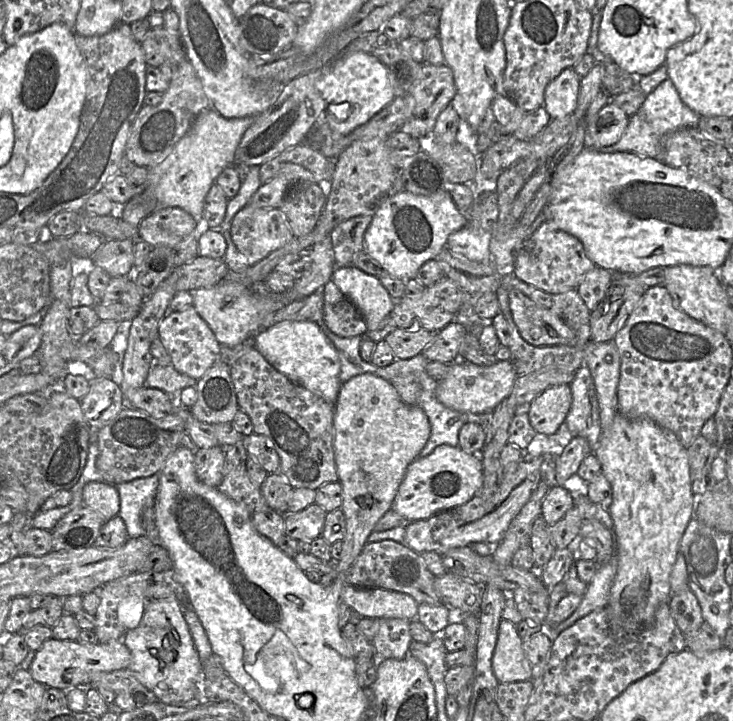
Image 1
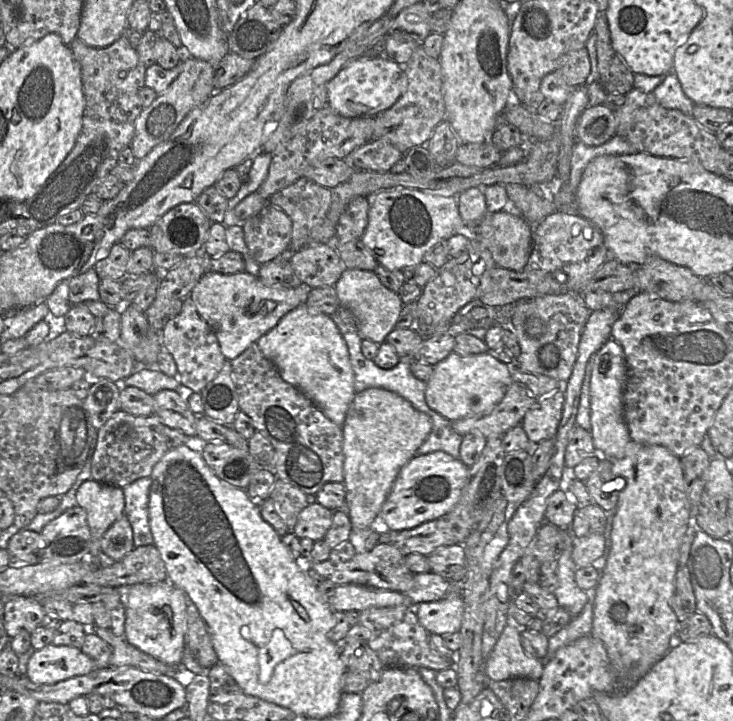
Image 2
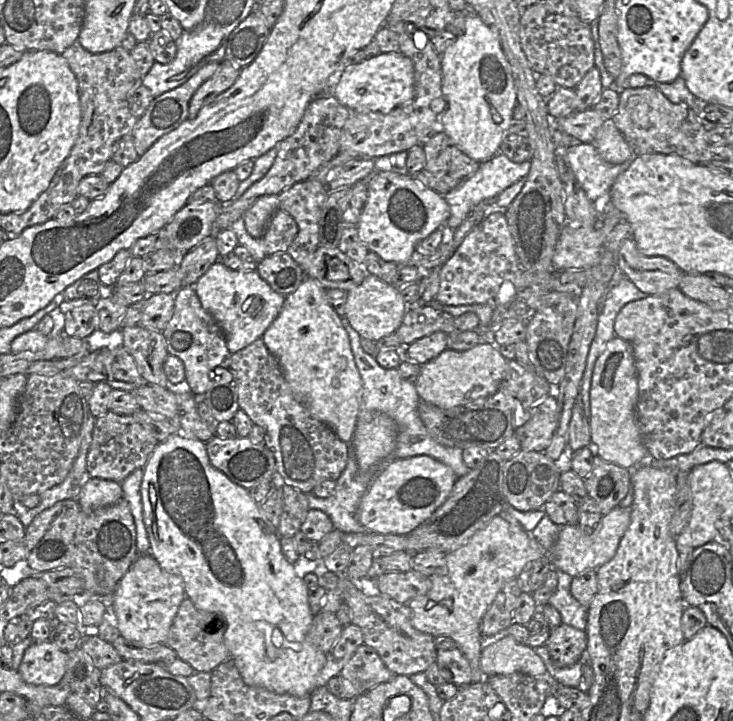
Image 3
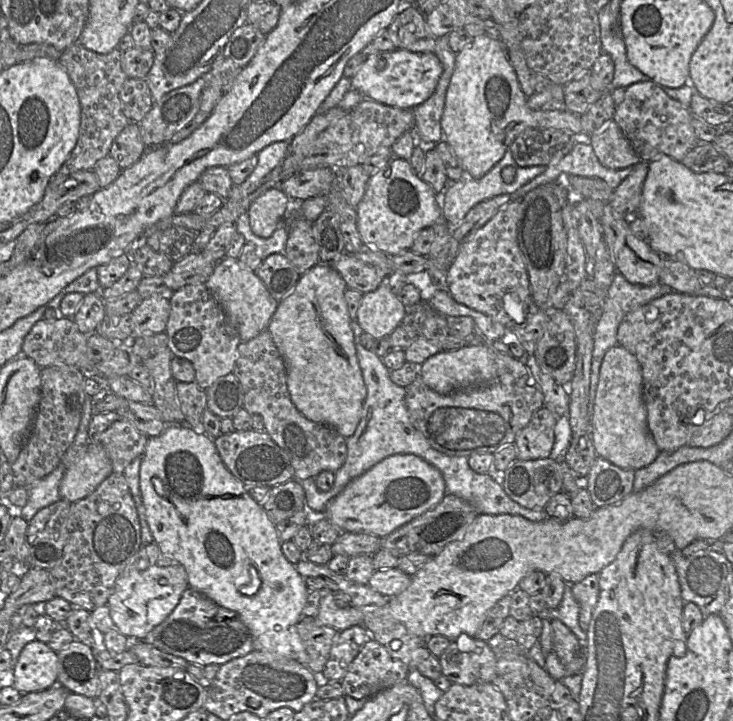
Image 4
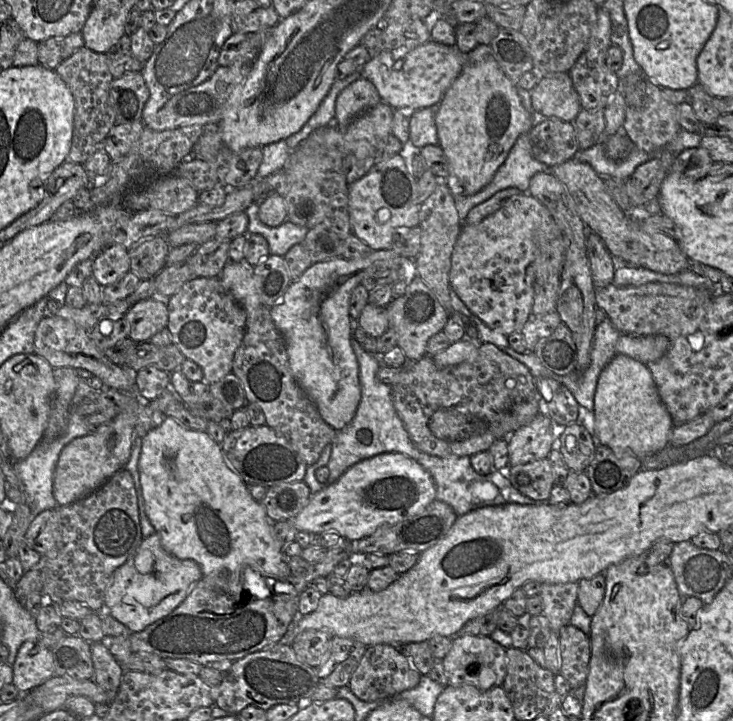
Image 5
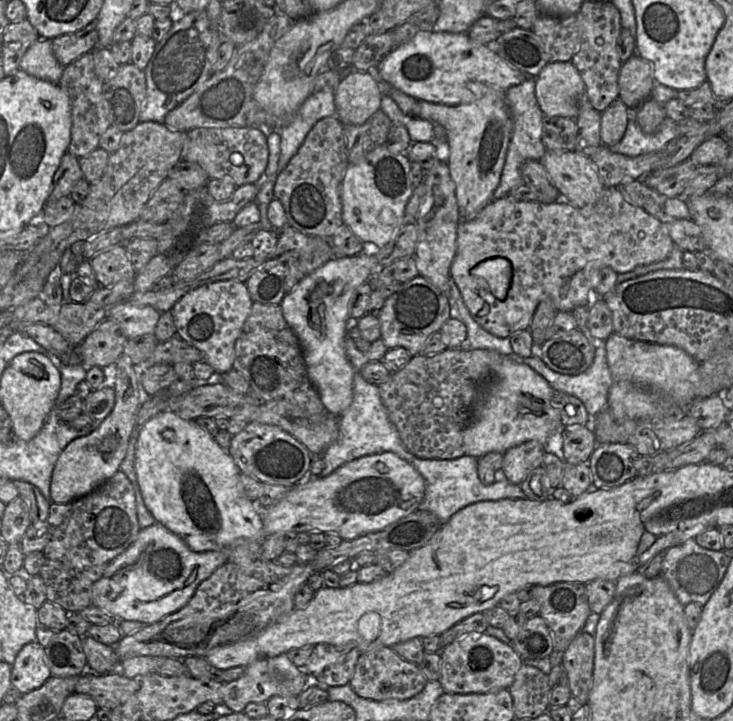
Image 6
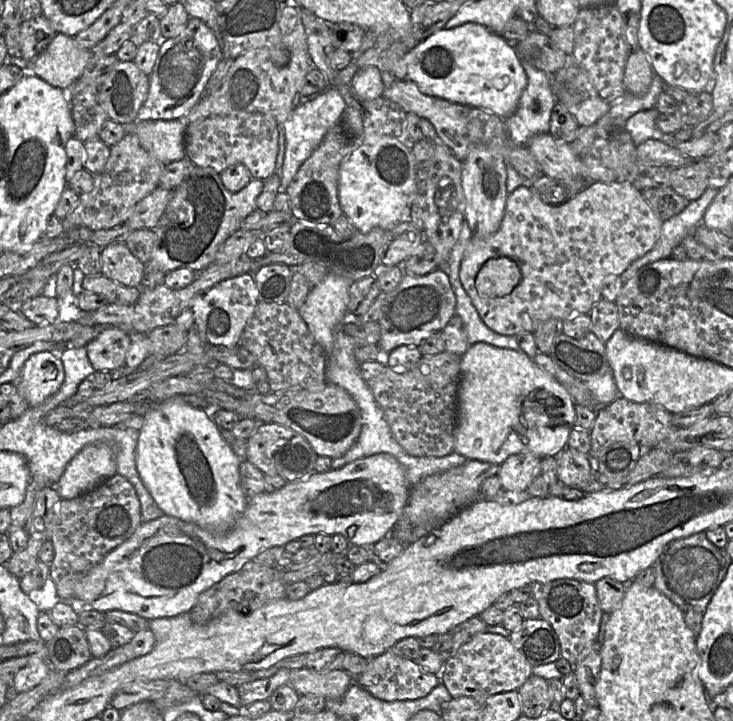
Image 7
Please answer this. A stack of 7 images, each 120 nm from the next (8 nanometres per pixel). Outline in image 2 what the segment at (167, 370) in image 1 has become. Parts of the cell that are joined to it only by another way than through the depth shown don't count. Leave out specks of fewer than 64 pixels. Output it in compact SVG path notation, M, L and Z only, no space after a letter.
M138 367L120 385L122 387L132 386L139 388L152 396L161 390L172 390L177 392L186 401L188 396L193 393L193 391L179 382L177 376L167 376L156 367Z

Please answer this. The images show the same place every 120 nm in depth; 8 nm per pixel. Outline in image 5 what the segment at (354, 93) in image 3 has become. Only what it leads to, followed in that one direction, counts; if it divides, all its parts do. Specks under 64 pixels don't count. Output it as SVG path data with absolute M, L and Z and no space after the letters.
M430 40L416 47L401 46L378 53L361 68L361 75L375 85L382 102L393 109L419 110L441 102L466 61L467 54L462 53L456 44L448 46Z

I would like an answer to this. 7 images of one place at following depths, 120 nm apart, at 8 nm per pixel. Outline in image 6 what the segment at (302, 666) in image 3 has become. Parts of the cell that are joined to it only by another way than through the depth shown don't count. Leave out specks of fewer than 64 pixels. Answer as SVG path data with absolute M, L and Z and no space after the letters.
M161 412L151 418L139 429L139 436L136 443L134 469L137 482L140 488L142 499L146 508L159 523L172 533L181 537L188 547L195 552L220 551L226 554L228 562L241 566L247 566L261 559L261 546L265 539L260 509L251 502L243 493L240 482L240 471L228 451L224 450L215 439L194 420L184 420L172 412Z

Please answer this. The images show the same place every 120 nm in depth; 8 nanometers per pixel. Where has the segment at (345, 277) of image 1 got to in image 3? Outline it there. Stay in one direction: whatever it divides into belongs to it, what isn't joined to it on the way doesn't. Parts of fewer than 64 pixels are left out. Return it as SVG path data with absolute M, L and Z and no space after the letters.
M367 274L362 283L347 291L345 316L350 325L362 338L373 341L394 333L400 326L407 303L398 288L381 280L375 275Z

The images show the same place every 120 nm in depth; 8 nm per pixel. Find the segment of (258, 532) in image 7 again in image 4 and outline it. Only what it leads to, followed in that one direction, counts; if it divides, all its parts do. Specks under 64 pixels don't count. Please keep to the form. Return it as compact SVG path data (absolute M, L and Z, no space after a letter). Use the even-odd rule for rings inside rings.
M395 454L353 479L328 504L323 516L341 532L383 538L432 509L446 495L441 472L421 457ZM154 542L141 546L117 578L108 598L115 628L131 641L143 640L175 609L188 587L187 572L181 564L166 559Z

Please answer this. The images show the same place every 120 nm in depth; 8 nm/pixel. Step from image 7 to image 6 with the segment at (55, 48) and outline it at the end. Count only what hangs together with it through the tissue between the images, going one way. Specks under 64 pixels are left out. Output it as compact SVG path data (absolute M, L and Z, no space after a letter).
M39 38L31 44L20 61L19 69L41 80L59 84L64 66L55 58L51 40Z

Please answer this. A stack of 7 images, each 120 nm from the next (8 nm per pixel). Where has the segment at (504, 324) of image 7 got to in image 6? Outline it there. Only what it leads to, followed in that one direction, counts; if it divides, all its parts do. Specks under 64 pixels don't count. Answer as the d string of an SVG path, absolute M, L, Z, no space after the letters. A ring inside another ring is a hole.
M610 187L604 188L601 192L597 202L592 207L586 207L584 209L577 209L565 200L559 200L555 203L544 204L539 202L524 202L517 201L511 196L500 198L495 201L491 201L485 208L483 208L477 215L471 220L461 220L458 225L457 230L457 252L450 268L450 275L457 287L459 288L461 295L463 297L464 303L468 308L470 314L475 319L475 321L480 324L489 333L500 337L509 338L515 333L523 330L528 330L532 321L532 317L535 310L544 298L550 298L556 307L557 311L560 312L572 312L576 307L579 306L589 306L594 299L592 292L593 285L593 274L597 270L603 267L612 268L617 274L623 274L634 270L638 266L652 264L655 262L660 262L666 259L671 253L674 246L669 232L667 230L666 223L662 222L658 218L648 214L645 210L640 207L634 206L628 203L619 188ZM502 257L506 258L511 262L512 265L512 281L511 286L508 290L507 296L503 300L497 299L489 290L488 284L483 279L476 279L471 275L471 270L477 266L482 261L490 258Z

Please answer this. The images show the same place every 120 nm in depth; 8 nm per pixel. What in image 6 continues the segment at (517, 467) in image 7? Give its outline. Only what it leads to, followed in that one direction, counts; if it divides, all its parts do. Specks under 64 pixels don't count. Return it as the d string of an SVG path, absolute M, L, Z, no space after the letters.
M534 440L508 449L502 467L506 479L520 485L532 470L543 465L545 453L545 445Z

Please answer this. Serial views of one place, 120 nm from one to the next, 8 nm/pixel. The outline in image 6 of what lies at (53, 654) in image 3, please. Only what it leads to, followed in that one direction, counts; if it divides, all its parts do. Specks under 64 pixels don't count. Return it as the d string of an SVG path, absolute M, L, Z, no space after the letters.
M36 641L23 646L12 665L12 687L26 694L42 686L51 676L44 648Z

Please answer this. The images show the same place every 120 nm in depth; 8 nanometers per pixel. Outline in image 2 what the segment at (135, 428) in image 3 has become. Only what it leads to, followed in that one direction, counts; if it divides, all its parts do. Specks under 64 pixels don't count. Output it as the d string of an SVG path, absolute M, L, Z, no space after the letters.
M117 411L100 429L92 457L92 479L120 488L151 475L153 467L170 449L165 437L165 425L154 414L135 416Z

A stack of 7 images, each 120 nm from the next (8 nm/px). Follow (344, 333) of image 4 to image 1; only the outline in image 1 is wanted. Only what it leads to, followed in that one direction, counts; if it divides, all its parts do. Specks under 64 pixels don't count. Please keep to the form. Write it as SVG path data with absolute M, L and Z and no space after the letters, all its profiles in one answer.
M311 320L279 322L267 329L261 330L254 336L254 348L289 380L317 394L328 403L335 404L342 384L339 380L339 355L334 345L317 323Z

